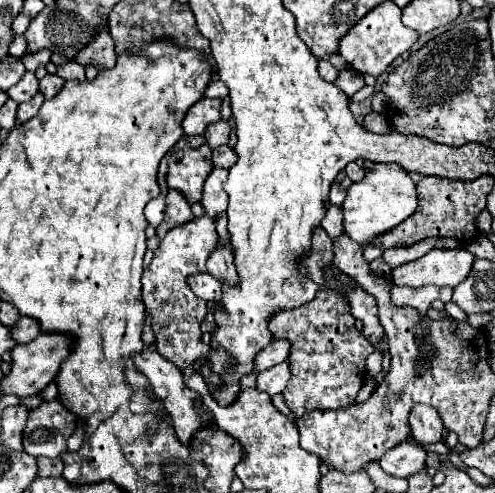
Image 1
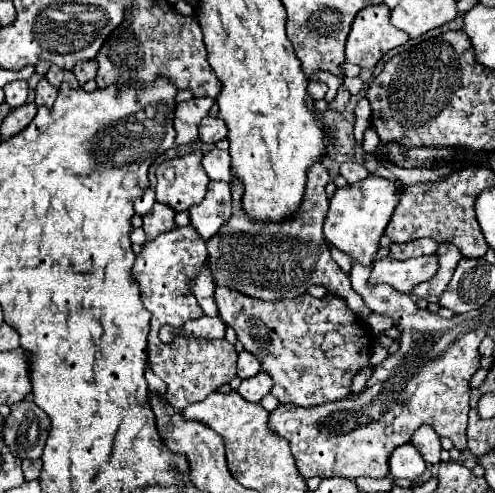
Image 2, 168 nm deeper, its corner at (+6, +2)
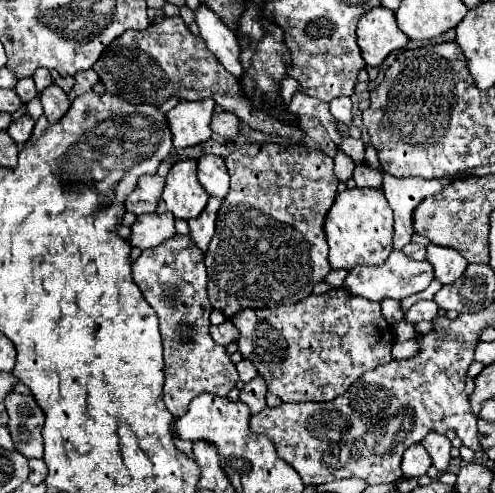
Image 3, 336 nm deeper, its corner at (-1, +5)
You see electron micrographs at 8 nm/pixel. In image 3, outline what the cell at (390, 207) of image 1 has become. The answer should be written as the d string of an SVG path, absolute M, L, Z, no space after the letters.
M353 188L339 192L323 224L329 244L331 270L351 270L353 266L379 266L393 250L393 210L381 190Z

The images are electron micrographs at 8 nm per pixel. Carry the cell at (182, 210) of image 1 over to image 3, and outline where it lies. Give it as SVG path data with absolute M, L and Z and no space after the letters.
M143 214L131 226L129 244L139 250L149 250L175 236L175 218L171 214Z

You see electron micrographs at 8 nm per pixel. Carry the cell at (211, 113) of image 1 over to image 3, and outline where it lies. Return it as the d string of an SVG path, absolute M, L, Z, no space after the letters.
M211 98L187 102L181 100L173 110L165 114L167 126L173 134L175 148L187 148L209 140L211 136L211 116L213 116L215 102Z

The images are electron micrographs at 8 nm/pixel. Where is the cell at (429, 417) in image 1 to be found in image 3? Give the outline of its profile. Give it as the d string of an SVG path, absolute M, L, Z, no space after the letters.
M429 434L429 436L423 438L421 444L427 448L427 452L433 460L433 466L439 472L445 472L447 466L449 466L449 460L451 460L451 456L449 456L449 450L451 450L449 438L443 436L443 434Z

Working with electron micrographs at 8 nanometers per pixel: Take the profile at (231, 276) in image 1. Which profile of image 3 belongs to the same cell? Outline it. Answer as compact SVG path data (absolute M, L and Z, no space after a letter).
M333 288L325 294L311 294L305 300L291 306L265 308L263 312L241 310L231 320L239 328L239 352L245 360L253 362L259 376L265 380L267 390L281 398L281 402L305 402L319 400L327 402L347 392L347 388L363 376L367 370L373 370L379 364L391 362L393 348L393 330L391 324L381 314L379 302L367 302L365 298L355 298L343 288Z

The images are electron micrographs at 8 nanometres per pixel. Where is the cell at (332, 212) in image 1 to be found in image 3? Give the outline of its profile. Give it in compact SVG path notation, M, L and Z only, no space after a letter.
M332 270L331 273L326 276L324 281L331 285L333 288L339 288L343 286L343 280L345 280L347 274L348 270Z

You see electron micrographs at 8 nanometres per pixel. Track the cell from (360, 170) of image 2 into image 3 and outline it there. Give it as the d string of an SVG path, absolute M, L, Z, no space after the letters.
M361 164L355 168L355 174L353 174L353 180L357 184L357 188L381 188L381 174L377 170L371 170L369 166Z

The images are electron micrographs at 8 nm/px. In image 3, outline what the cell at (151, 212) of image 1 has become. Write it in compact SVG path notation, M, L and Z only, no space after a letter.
M157 174L139 178L135 190L125 200L125 210L135 214L135 216L155 212L157 202L159 202L161 192L163 192L163 182L165 182L165 178L161 178Z

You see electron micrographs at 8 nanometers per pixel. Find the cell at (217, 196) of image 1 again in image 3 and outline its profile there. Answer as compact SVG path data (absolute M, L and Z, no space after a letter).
M211 198L211 200L207 202L205 210L199 214L199 218L187 222L187 224L189 224L189 236L191 236L191 240L193 240L195 246L197 246L199 250L203 250L203 252L207 250L207 246L209 246L209 242L211 242L211 236L213 236L213 232L215 232L215 214L217 214L217 210L219 210L219 204L221 204L219 198Z

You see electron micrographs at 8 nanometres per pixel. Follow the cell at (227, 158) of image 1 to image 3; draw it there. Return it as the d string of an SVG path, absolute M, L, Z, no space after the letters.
M201 156L197 160L197 178L211 198L225 198L229 190L229 172L221 156Z

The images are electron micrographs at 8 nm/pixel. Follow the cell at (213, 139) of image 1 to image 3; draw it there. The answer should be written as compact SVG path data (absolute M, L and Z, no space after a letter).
M223 112L223 114L215 114L211 120L211 130L219 136L223 136L225 140L233 138L239 132L239 118L231 112Z

